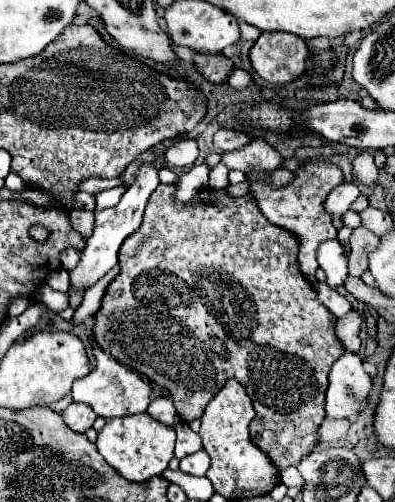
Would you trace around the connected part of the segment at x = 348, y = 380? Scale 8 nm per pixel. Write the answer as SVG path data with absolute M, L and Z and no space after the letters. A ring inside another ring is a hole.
M344 352L330 368L326 392L326 414L330 418L354 420L360 412L356 398L366 398L372 380L362 368L362 358L354 352Z

